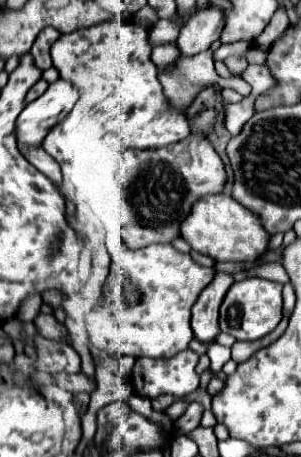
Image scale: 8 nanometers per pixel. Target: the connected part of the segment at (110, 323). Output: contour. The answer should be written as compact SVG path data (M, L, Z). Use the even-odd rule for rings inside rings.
M148 245L144 249L122 249L112 253L112 273L104 285L102 299L86 315L90 343L110 355L172 357L192 339L190 309L200 291L212 281L214 269L194 263L190 253L180 253L172 245ZM120 279L130 279L140 289L140 305L130 307L122 295Z

